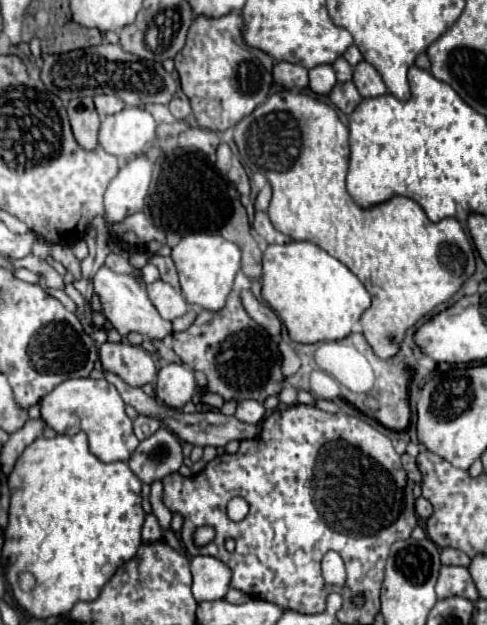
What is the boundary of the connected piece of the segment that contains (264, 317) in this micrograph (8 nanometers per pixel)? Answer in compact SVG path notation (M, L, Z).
M241 291L241 301L245 311L253 317L253 321L257 321L271 337L279 337L281 335L281 321L279 317L271 311L271 307L261 305L251 291Z

